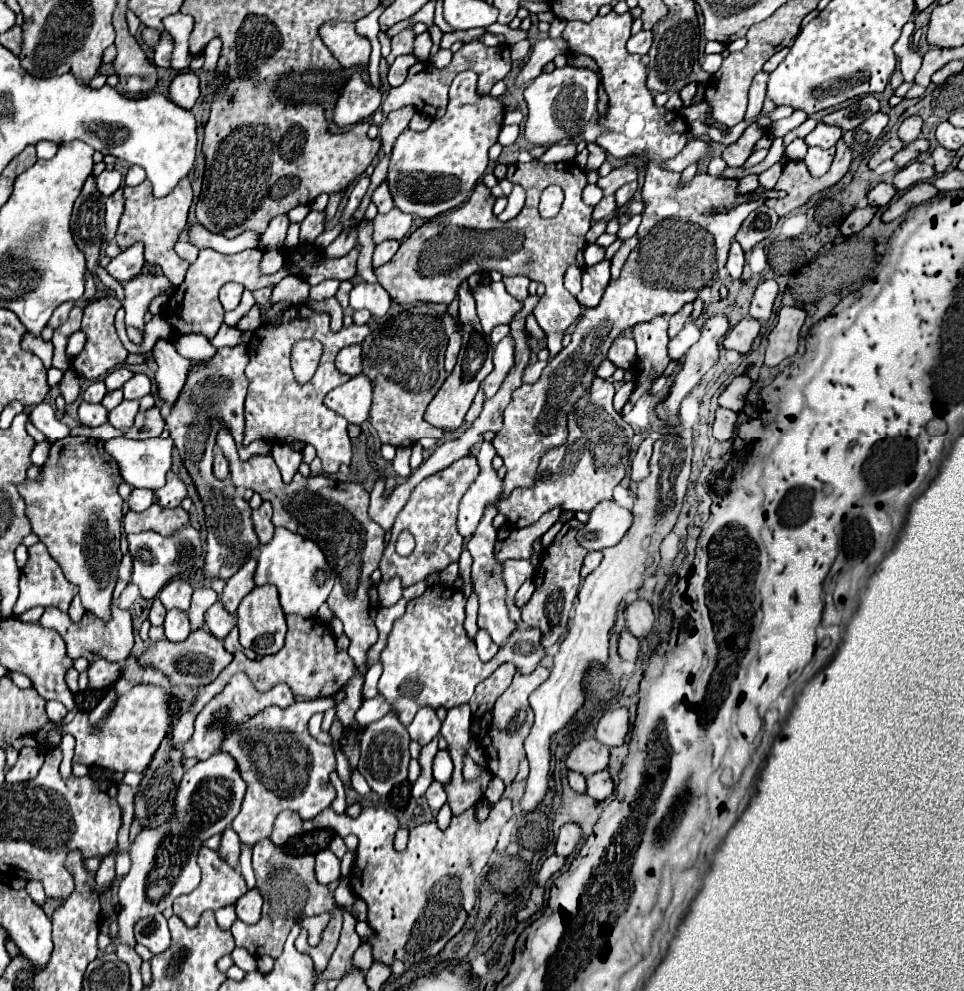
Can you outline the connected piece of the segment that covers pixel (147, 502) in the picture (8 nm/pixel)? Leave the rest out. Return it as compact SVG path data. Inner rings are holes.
M134 488L132 490L132 494L130 494L130 498L128 498L128 506L130 506L130 510L136 510L136 512L140 512L140 510L146 510L146 508L150 508L154 504L154 492L152 490L140 490L140 488Z

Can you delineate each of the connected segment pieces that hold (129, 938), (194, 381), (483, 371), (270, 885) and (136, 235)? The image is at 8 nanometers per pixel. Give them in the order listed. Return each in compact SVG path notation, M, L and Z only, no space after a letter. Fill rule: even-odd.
M216 754L204 762L198 762L194 768L186 770L184 780L176 792L176 816L172 822L154 828L142 828L136 842L130 846L130 862L132 868L126 878L120 882L120 938L134 946L134 926L146 914L160 914L164 908L172 904L176 894L192 892L200 884L200 866L196 864L198 848L202 840L224 832L236 814L240 812L240 804L246 794L246 782L240 776L238 764L230 754ZM150 874L162 874L164 884L154 884Z
M218 348L214 358L204 360L190 368L184 390L180 392L176 404L172 406L170 416L166 418L166 426L170 430L170 438L178 452L182 452L182 460L192 474L192 480L198 488L198 494L204 502L206 510L206 528L208 528L208 552L204 562L204 580L212 582L214 578L228 580L232 578L240 566L250 558L252 550L258 546L258 538L252 528L252 508L244 498L236 502L236 488L224 486L220 480L212 476L212 458L216 446L216 434L226 428L236 442L242 442L244 432L244 398L248 390L248 378L244 376L244 368L248 364L248 356L224 356L224 348Z
M466 282L458 288L458 300L460 300L458 324L460 324L460 334L464 338L460 354L458 354L458 364L452 370L452 374L446 378L446 382L442 384L442 388L438 390L438 394L434 396L434 400L430 402L428 410L424 414L426 422L430 422L432 426L438 426L438 428L444 428L444 430L456 430L464 422L464 416L466 416L482 380L492 372L490 338L484 336L480 330L480 322L478 322L478 314L476 314L476 300Z
M266 838L266 840L260 840L254 846L252 864L254 864L254 872L256 872L256 888L264 898L264 908L262 908L260 922L254 924L254 926L246 926L242 921L236 920L236 924L232 926L232 936L236 940L236 946L244 946L256 958L260 958L264 954L268 954L272 958L278 958L282 954L282 950L284 950L284 942L286 942L292 926L298 920L302 920L306 916L316 916L316 914L328 912L333 917L327 926L329 928L329 937L323 937L313 947L308 943L307 932L302 930L295 942L298 951L311 956L316 972L324 971L339 941L342 916L340 916L340 910L336 908L332 892L316 880L314 854L294 856L284 846L276 846L272 840Z
M144 180L140 186L124 186L124 214L120 218L120 226L116 232L116 244L126 250L136 242L144 244L144 256L146 262L160 266L162 272L166 274L166 278L174 284L180 286L184 282L186 270L188 270L188 262L182 262L178 258L178 254L174 252L174 244L180 238L180 232L186 228L188 222L188 210L192 204L192 188L188 180L182 180L172 194L168 194L166 198L154 198L152 196L152 186L148 180Z

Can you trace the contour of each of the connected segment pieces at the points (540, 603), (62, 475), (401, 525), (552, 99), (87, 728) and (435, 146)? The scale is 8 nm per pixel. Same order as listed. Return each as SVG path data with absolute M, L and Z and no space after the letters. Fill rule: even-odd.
M574 518L568 520L562 526L562 530L558 532L554 544L548 550L544 550L540 570L534 576L536 592L532 594L530 602L522 608L524 624L530 626L530 628L542 630L542 644L546 648L554 646L560 640L560 636L566 632L568 620L570 620L570 614L572 614L572 606L574 606L574 600L576 600L576 594L578 594L580 568L582 568L582 562L584 562L584 558L588 554L588 550L582 548L576 542L578 526L580 526L578 520L574 520Z
M68 436L50 446L50 456L42 468L40 480L30 482L20 488L26 500L26 516L32 522L32 532L46 544L48 552L56 556L64 570L64 576L72 584L80 584L80 598L86 610L94 612L102 620L112 618L112 590L118 580L118 566L122 560L120 538L122 538L122 498L118 494L118 484L122 482L118 464L104 450L104 442L96 438L74 438Z
M468 454L462 460L454 462L452 466L422 480L420 486L416 486L408 504L398 514L396 524L392 528L390 544L382 554L380 572L382 572L384 582L390 582L392 578L400 578L402 588L408 588L408 586L424 580L432 572L440 572L448 564L458 562L462 548L464 548L464 538L460 536L458 526L456 526L456 522L458 522L458 496L462 494L460 490L464 490L464 486L470 486L478 478L478 474L480 474L478 460ZM402 530L408 530L416 540L416 550L406 558L396 554L396 540L398 540Z
M564 66L556 68L550 74L542 72L524 90L524 98L530 110L524 128L524 138L534 146L546 146L546 148L560 144L566 138L574 142L572 140L574 134L576 138L582 136L582 126L592 124L592 120L596 118L596 104L598 104L596 88L598 88L598 78L592 70Z
M138 684L116 700L102 726L96 728L90 724L86 712L78 712L70 724L60 726L60 734L72 734L76 738L72 764L84 764L88 768L98 766L108 772L144 772L148 760L158 748L158 742L167 735L170 714L170 694L166 694L160 686Z
M472 70L460 72L450 86L450 104L446 114L442 118L432 120L432 124L424 132L414 132L406 128L396 138L388 168L388 186L396 208L408 214L416 214L422 220L432 220L448 210L462 206L470 198L474 186L478 184L488 166L488 150L498 140L504 112L506 112L504 100L492 98L490 94L478 94L478 76Z

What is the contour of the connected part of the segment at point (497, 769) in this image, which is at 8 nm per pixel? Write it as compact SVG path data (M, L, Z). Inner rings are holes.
M544 666L536 668L536 672L532 672L532 674L520 674L520 672L516 672L516 676L514 676L514 680L512 680L514 688L508 688L508 690L496 700L496 704L494 704L494 720L492 720L492 724L490 724L490 728L488 728L488 734L492 736L492 748L488 748L488 768L490 768L490 772L492 772L494 776L502 778L506 786L512 784L514 776L518 774L520 760L526 756L526 754L524 754L524 740L526 740L526 736L530 734L530 728L532 728L532 724L534 724L534 712L532 712L532 708L530 708L528 698L530 698L530 694L532 694L542 682L548 680L548 676L550 676L550 672L548 672Z

